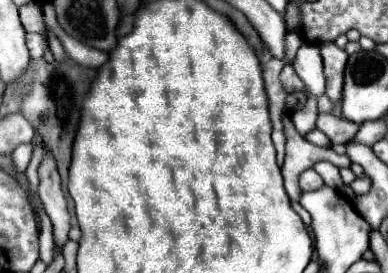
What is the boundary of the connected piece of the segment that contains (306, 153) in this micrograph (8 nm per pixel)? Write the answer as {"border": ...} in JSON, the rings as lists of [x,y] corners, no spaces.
{"border":[[[288,113],[282,117],[284,121],[284,135],[286,135],[286,157],[282,165],[282,177],[284,177],[284,189],[292,201],[300,199],[300,187],[298,187],[298,177],[302,171],[310,169],[316,161],[322,159],[336,159],[340,161],[340,167],[350,167],[348,155],[336,155],[332,149],[318,147],[308,143],[292,125]]]}

